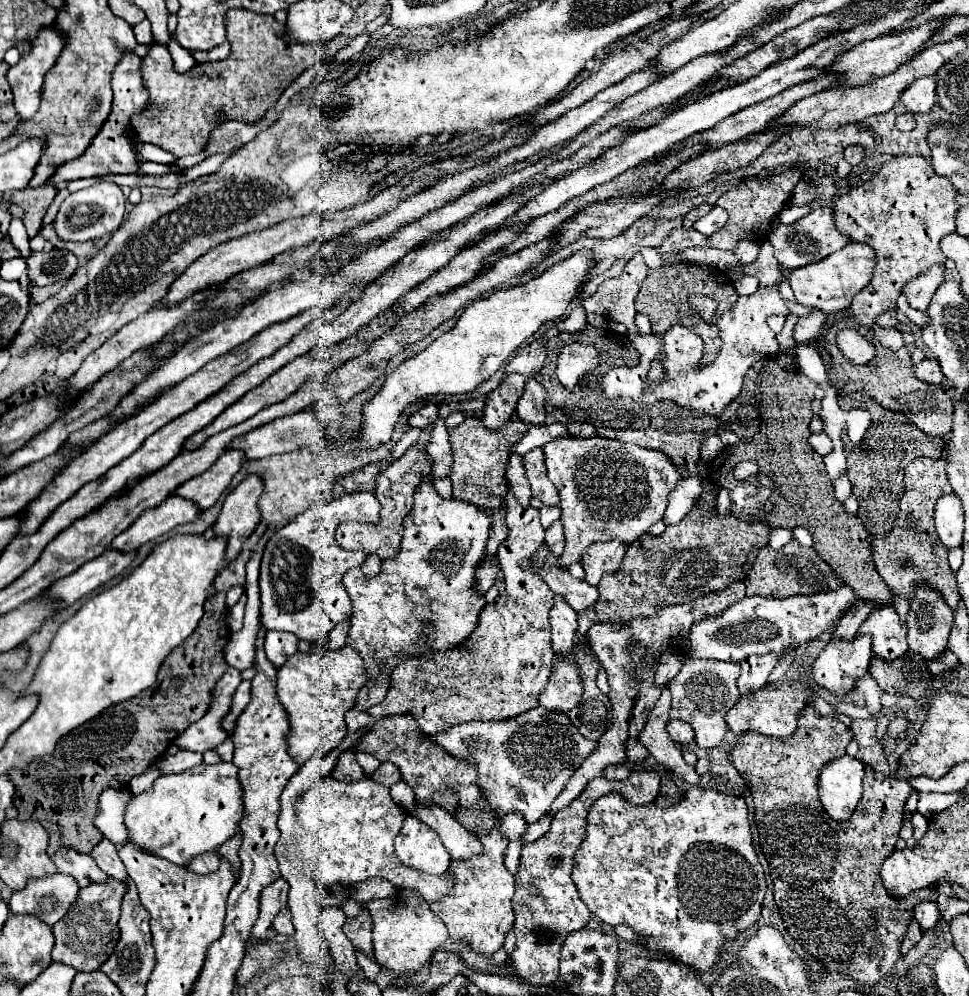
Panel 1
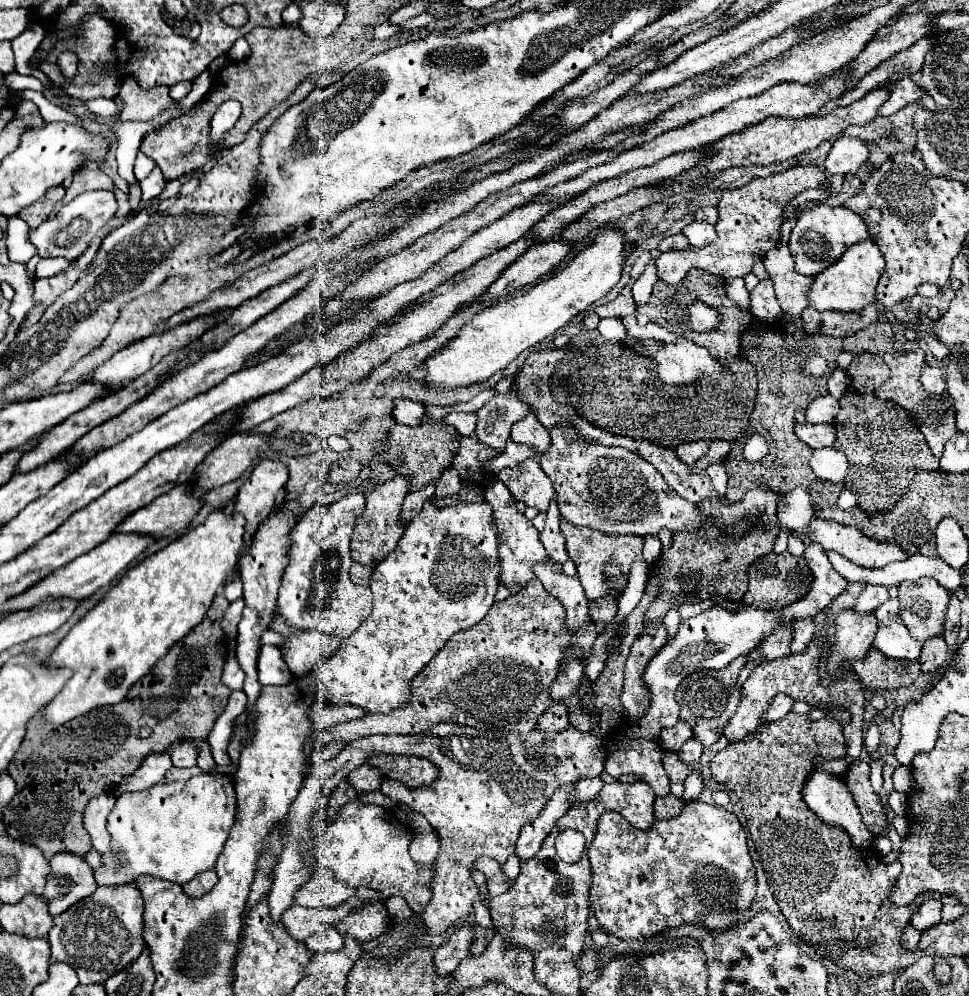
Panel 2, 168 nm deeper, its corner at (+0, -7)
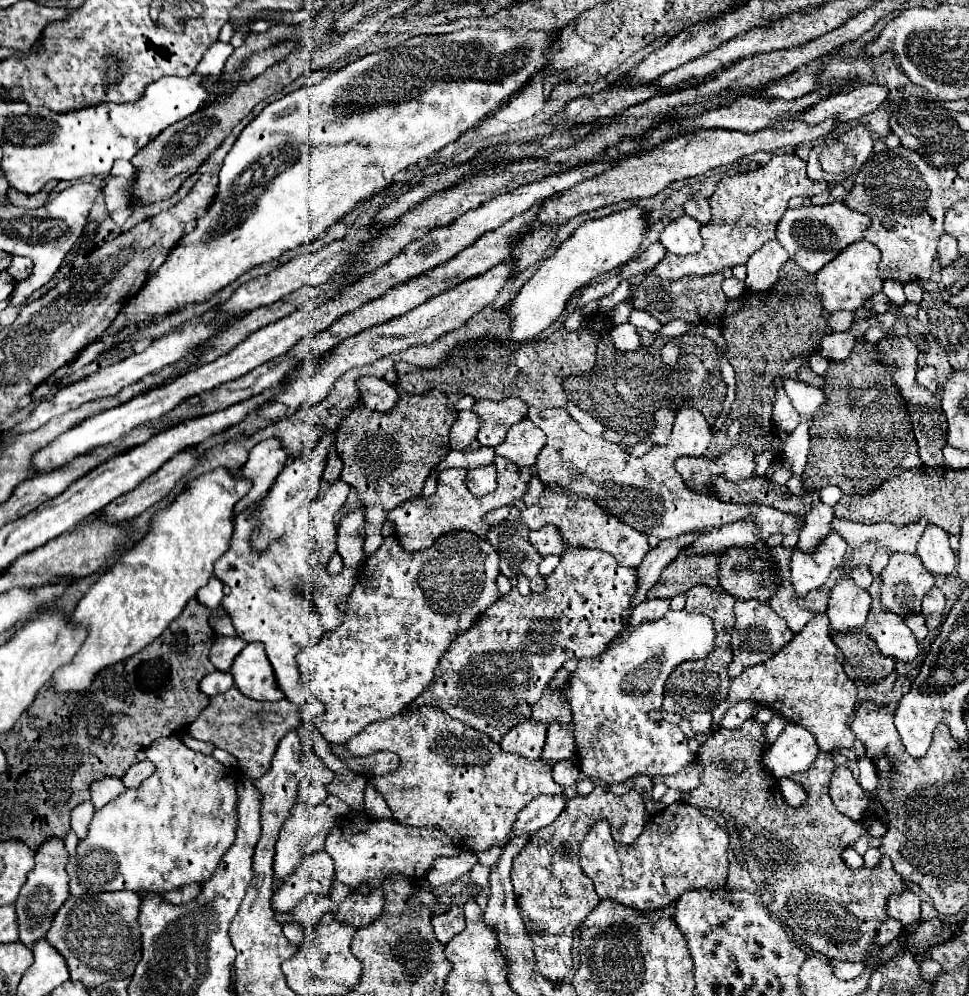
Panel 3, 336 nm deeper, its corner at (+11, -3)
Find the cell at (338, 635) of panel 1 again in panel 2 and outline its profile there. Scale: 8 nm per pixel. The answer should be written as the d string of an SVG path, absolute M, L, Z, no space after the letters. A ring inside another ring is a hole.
M273 613L273 619L269 621L267 629L285 637L279 649L283 653L283 659L289 671L297 677L301 677L303 673L309 673L313 665L319 663L321 659L331 657L341 643L339 637L325 635L321 631L293 629L291 625L285 625L285 619L279 613Z

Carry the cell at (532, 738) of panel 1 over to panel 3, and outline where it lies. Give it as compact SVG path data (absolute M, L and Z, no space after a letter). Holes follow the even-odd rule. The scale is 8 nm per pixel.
M420 707L410 715L396 715L386 721L370 723L358 735L344 743L346 751L354 757L370 755L372 749L388 749L400 757L400 767L396 773L372 778L374 789L386 799L388 807L392 809L394 819L404 825L416 827L434 827L444 831L456 849L468 851L488 851L494 845L504 845L512 825L516 823L518 813L538 795L560 795L564 787L558 785L552 777L552 767L548 761L540 759L526 759L516 753L508 753L482 731L476 731L462 721L452 719L438 707Z

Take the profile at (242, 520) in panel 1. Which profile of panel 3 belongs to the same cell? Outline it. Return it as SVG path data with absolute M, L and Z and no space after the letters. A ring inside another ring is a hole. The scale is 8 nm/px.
M266 439L260 441L256 447L252 447L248 461L242 467L242 477L252 481L252 489L236 503L234 515L250 509L268 493L270 485L276 481L286 461L288 455L282 451L278 439Z

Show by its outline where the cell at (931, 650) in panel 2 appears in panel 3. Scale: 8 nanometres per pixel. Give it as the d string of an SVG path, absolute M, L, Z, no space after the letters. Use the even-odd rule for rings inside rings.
M914 615L914 617L908 617L906 619L906 625L912 629L912 633L916 635L918 641L922 641L926 635L928 635L928 627L924 623L924 617L922 615Z

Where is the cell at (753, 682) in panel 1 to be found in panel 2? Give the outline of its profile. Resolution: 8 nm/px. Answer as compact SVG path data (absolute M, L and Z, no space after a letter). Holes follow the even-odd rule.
M787 625L785 629L777 629L777 633L769 633L769 637L765 637L765 641L761 641L761 645L757 645L757 649L753 649L753 653L749 653L749 661L741 669L739 679L747 679L757 663L787 657L791 653L789 651L791 641L793 641L793 627L791 625Z

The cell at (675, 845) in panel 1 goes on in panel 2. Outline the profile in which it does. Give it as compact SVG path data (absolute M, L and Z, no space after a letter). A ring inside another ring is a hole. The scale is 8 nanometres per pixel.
M687 801L683 811L669 819L669 821L655 821L655 827L651 831L645 831L641 833L639 829L633 829L633 825L629 821L625 821L619 813L615 811L609 811L609 813L603 813L599 817L599 823L597 823L597 835L587 851L589 855L589 863L591 863L591 875L593 875L593 883L591 883L591 897L589 897L589 903L591 903L591 909L597 917L597 921L601 923L601 927L619 937L619 939L641 939L641 937L651 937L651 935L657 935L657 933L663 933L667 929L673 929L673 927L679 927L683 923L699 923L703 927L709 927L709 929L715 929L715 927L731 927L735 925L743 915L745 911L749 909L749 905L753 903L753 897L755 897L755 867L753 867L753 861L749 857L749 851L747 851L747 839L745 839L745 831L739 823L739 819L731 813L731 811L725 811L721 807L715 807L715 805L707 805L707 803L701 803L701 801Z

